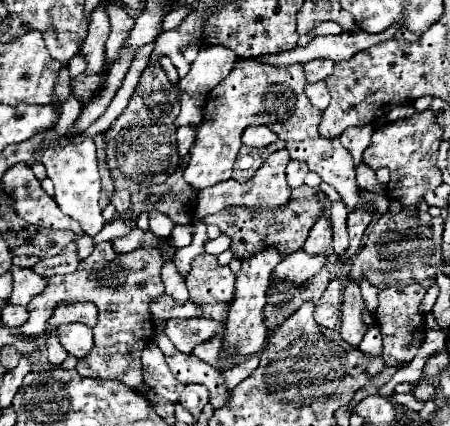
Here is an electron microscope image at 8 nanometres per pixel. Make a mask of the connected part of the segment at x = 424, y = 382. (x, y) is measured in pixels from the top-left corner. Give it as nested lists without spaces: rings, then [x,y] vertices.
[[[422,378],[422,380],[418,382],[418,386],[414,388],[414,396],[416,396],[418,400],[428,400],[428,398],[432,398],[432,396],[434,396],[434,386],[432,386],[432,382],[430,382],[428,378]]]

